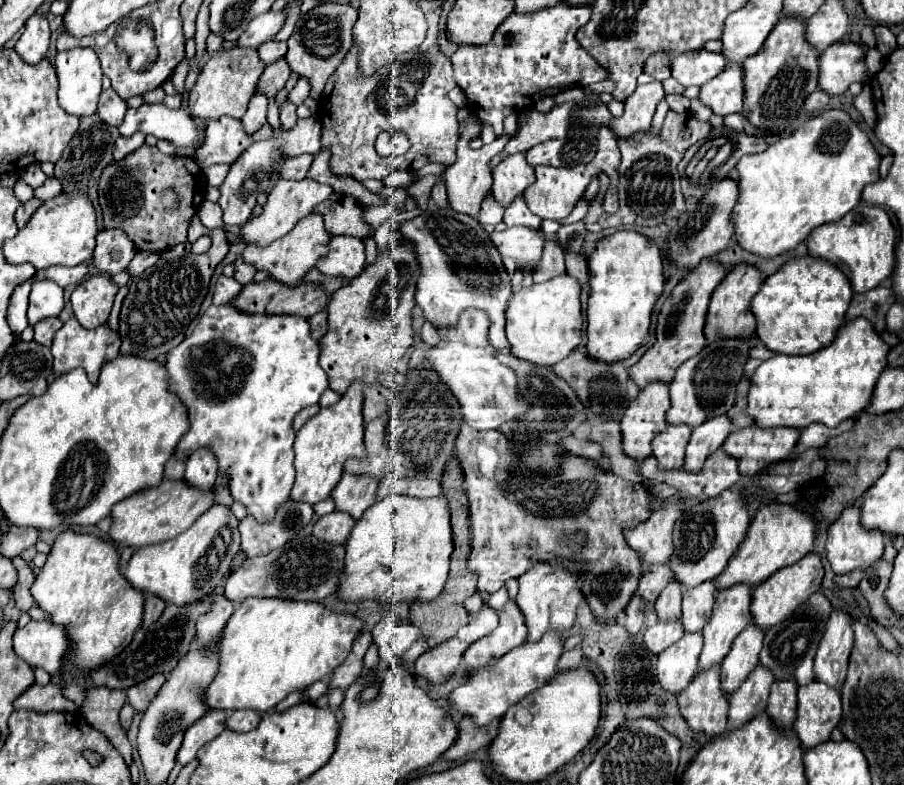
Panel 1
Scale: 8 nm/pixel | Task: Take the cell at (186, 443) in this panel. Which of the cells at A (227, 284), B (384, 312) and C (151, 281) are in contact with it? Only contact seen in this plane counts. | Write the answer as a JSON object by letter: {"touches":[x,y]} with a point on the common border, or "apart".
{"A":{"touches":[220,304]},"B":{"touches":[320,366]},"C":{"touches":[174,346]}}

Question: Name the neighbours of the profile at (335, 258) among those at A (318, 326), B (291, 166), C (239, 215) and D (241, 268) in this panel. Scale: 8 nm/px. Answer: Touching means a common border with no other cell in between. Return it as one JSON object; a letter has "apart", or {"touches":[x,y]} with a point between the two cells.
{"A":"apart","B":"apart","C":"apart","D":"apart"}

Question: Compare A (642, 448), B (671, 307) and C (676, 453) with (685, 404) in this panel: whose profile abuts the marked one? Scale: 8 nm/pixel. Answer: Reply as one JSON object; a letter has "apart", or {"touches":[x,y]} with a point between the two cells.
{"A":{"touches":[669,406]},"B":{"touches":[684,362]},"C":{"touches":[682,424]}}

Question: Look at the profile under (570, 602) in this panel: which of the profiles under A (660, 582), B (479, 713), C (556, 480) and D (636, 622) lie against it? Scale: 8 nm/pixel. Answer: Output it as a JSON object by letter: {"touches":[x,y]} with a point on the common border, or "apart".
{"A":"apart","B":{"touches":[543,635]},"C":{"touches":[564,569]},"D":"apart"}

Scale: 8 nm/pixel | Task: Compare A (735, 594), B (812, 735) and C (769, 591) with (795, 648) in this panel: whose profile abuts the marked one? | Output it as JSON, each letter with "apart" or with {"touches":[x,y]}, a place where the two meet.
{"A":"apart","B":{"touches":[805,684]},"C":{"touches":[794,611]}}

